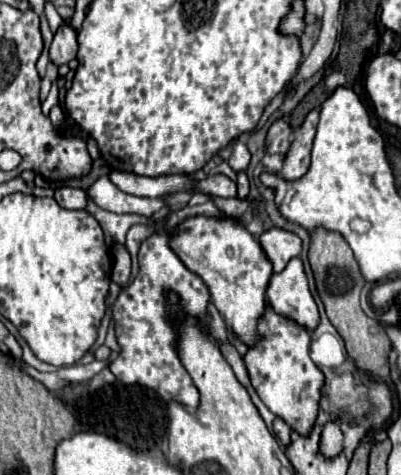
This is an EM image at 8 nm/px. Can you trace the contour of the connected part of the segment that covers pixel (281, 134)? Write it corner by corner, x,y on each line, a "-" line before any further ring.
279,118
271,124
267,132
267,152
287,152
289,150
289,136
291,136
291,126
287,120

